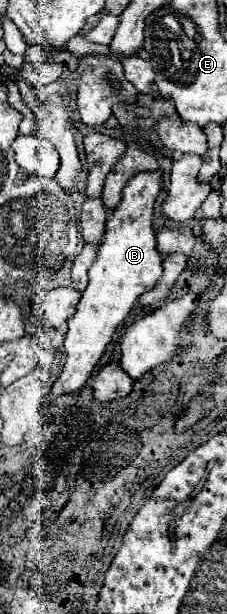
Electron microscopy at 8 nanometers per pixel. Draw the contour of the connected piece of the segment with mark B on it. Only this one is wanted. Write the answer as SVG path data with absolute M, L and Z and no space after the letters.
M160 170L150 174L136 174L122 190L120 204L108 216L102 246L88 272L88 286L78 302L76 314L68 320L68 332L64 340L68 358L64 372L48 394L48 404L60 396L78 392L88 382L94 366L106 352L106 346L112 342L112 334L130 314L138 296L152 290L162 276L164 258L160 258L156 252L156 236L152 230L152 210L160 192L160 174Z

